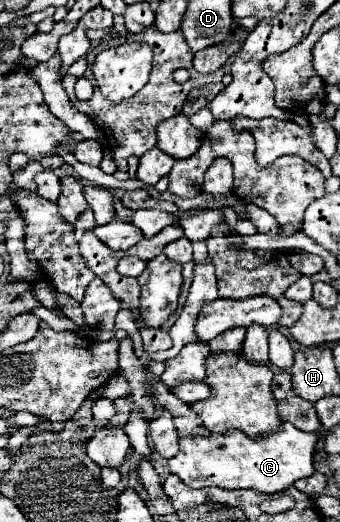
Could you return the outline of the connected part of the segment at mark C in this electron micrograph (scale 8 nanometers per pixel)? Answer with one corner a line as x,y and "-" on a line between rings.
285,422
275,434
257,440
239,430
227,434
181,438
179,452
169,460
169,468
191,488
253,488
257,492
271,494
285,490
295,480
307,478
315,472
313,454
317,442
319,434
303,432
291,422

